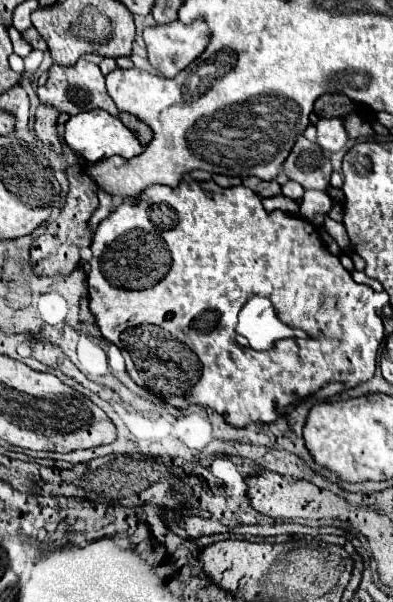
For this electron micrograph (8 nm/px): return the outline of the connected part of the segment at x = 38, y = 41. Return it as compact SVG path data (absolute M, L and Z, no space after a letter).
M27 29L23 31L23 37L33 45L33 49L39 49L39 51L47 51L47 41L35 31L35 29Z

